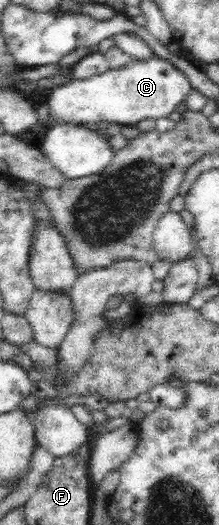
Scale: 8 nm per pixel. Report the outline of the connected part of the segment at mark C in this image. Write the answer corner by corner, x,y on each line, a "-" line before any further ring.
163,58
135,60
120,69
109,69
89,78
71,79
63,86
55,86
43,107
52,124
97,124
116,122
136,125
143,119
167,117
186,101
192,90
189,79
181,69

